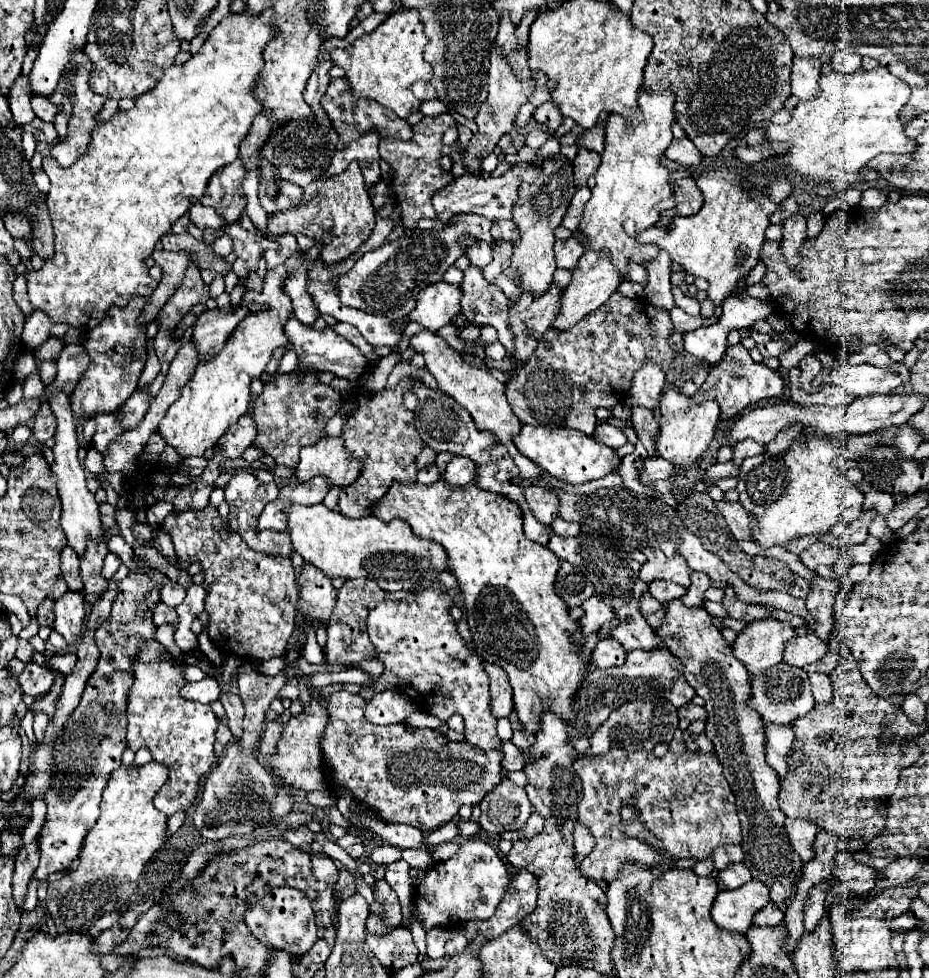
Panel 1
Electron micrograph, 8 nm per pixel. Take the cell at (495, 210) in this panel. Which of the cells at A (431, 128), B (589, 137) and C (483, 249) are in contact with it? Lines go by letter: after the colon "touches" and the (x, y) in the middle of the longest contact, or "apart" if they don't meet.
A: touches (432, 197)
B: apart
C: apart

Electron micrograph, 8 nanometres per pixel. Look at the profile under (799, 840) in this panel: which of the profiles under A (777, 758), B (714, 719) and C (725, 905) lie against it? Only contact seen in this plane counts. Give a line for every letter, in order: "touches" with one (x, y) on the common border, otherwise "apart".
A: apart
B: touches (790, 843)
C: apart

